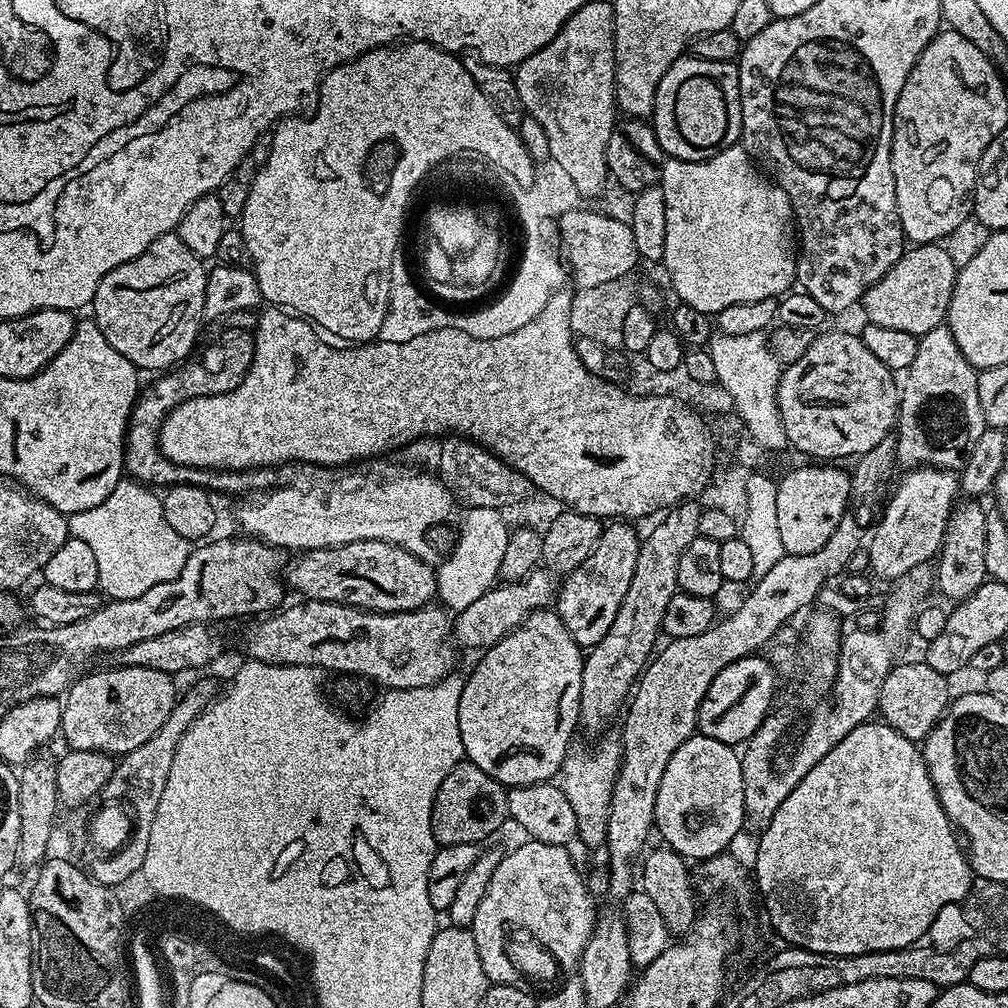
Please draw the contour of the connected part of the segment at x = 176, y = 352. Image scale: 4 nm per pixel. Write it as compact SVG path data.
M168 232L165 236L154 238L154 242L138 254L138 258L130 258L130 262L122 262L122 266L114 266L114 270L98 282L98 290L94 290L90 305L91 319L96 321L98 330L102 330L106 342L110 342L110 346L114 346L114 350L118 350L118 354L122 354L122 358L129 360L138 370L144 371L145 368L151 374L160 374L175 369L193 355L192 347L200 332L200 320L205 319L207 277L205 261L196 256L175 232Z

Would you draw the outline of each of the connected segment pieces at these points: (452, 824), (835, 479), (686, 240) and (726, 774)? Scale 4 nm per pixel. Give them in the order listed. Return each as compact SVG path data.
M461 762L442 778L442 786L438 786L438 794L432 807L432 829L437 845L475 844L492 836L505 823L509 823L508 789L500 784L486 770L478 770L478 766Z
M804 462L801 468L779 477L778 494L778 530L782 537L782 546L789 556L814 554L826 546L830 534L838 527L838 522L849 511L851 498L851 475L840 466L828 462Z
M742 146L722 150L718 154L710 157L709 160L665 159L658 181L658 187L666 194L666 250L664 251L664 259L662 262L666 266L666 270L672 279L670 285L671 291L676 291L680 295L679 299L683 303L694 306L696 310L704 313L715 314L726 310L726 306L749 304L750 302L758 302L759 300L779 298L785 295L796 284L798 232L794 227L792 203L786 194L786 190L782 190L779 184L769 179Z
M693 734L666 762L666 774L662 774L654 806L654 828L664 839L661 841L685 860L703 862L719 856L746 824L740 757L733 745Z

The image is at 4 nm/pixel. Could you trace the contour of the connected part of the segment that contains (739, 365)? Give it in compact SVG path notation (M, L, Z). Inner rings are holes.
M764 332L726 334L725 336L716 334L712 336L706 351L714 362L715 383L721 384L728 391L728 396L732 399L731 407L742 418L742 422L746 422L754 442L758 442L769 453L780 452L783 448L787 449L789 443L786 438L786 426L782 426L782 414L778 410L778 382L780 381L782 365L776 354L772 352L769 337Z

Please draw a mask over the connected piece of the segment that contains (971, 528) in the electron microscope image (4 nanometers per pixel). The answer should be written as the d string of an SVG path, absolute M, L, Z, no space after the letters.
M968 498L957 503L948 516L944 530L944 541L938 553L940 569L934 572L934 584L946 599L959 602L970 598L984 581L989 579L986 570L986 508L975 499Z

